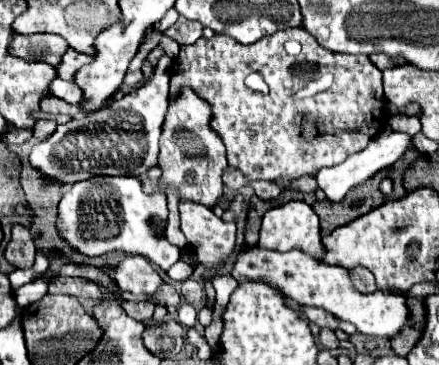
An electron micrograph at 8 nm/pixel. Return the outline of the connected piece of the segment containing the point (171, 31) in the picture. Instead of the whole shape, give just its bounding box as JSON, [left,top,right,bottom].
[167,18,203,44]

